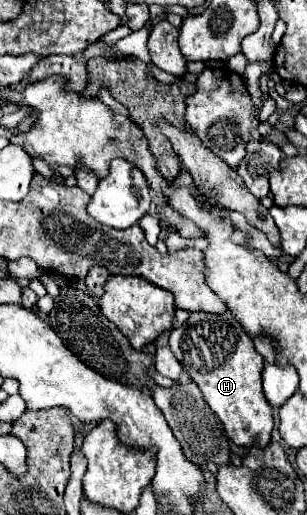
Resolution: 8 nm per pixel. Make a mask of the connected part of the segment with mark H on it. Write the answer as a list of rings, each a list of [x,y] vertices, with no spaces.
[[[191,312],[189,320],[171,330],[169,346],[175,358],[181,362],[185,372],[203,392],[207,406],[223,422],[227,436],[243,448],[253,444],[265,446],[271,440],[273,430],[273,408],[265,400],[261,388],[263,358],[253,346],[253,338],[243,330],[243,326],[229,314],[205,314]]]

